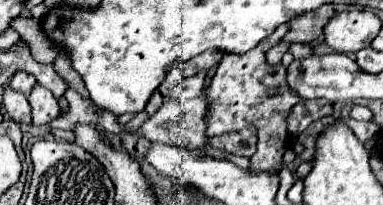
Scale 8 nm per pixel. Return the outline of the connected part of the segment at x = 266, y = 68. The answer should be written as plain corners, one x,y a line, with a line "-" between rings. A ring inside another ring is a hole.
281,25
275,29
275,33
271,33
269,37
265,37
257,47
253,47
251,51
243,53
243,55
223,55
223,59
217,65
217,71
211,79
211,85
205,89
205,97
209,101
209,109
205,115
205,125
207,125
207,135
215,137
215,135
223,135
227,131
237,131
237,129
245,129
245,127
253,127
257,131
257,153
251,157
249,163
249,171
253,175
257,173
279,173
279,169
283,167
283,153
289,147
289,131
287,131
287,115
293,109
295,103
301,101
299,95
295,95
291,91
291,87
287,85
287,69
283,65
269,65
265,61
265,51
275,47
283,35
287,33
289,25
-
271,89
277,89
275,95
271,95

